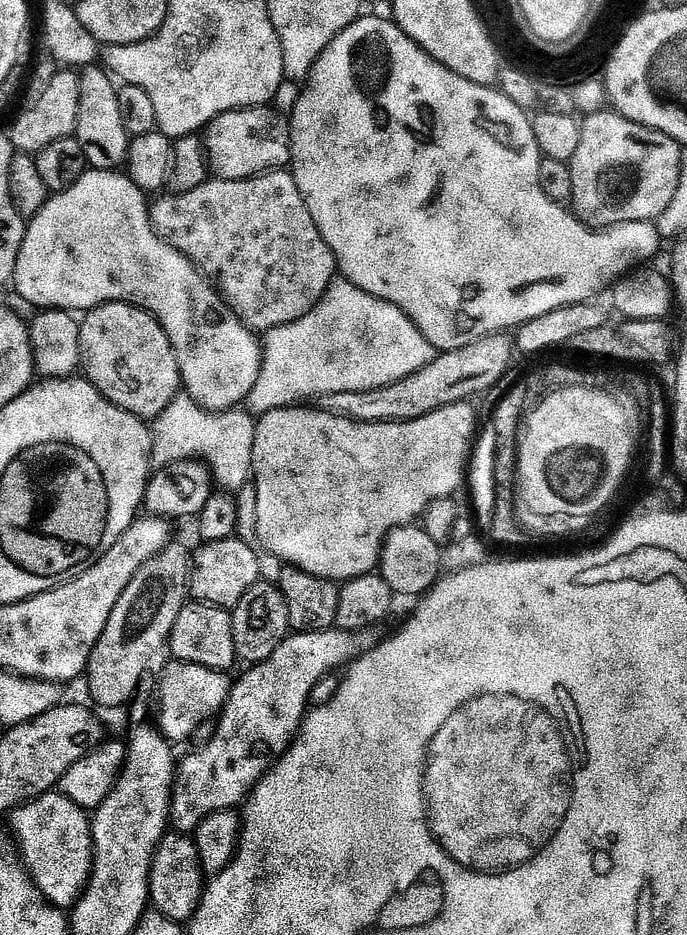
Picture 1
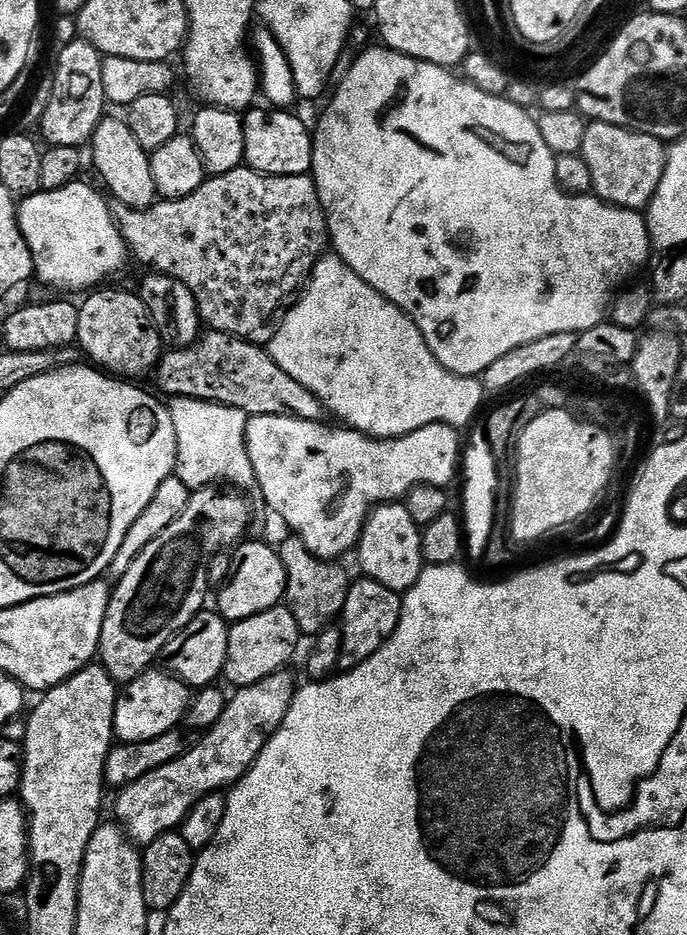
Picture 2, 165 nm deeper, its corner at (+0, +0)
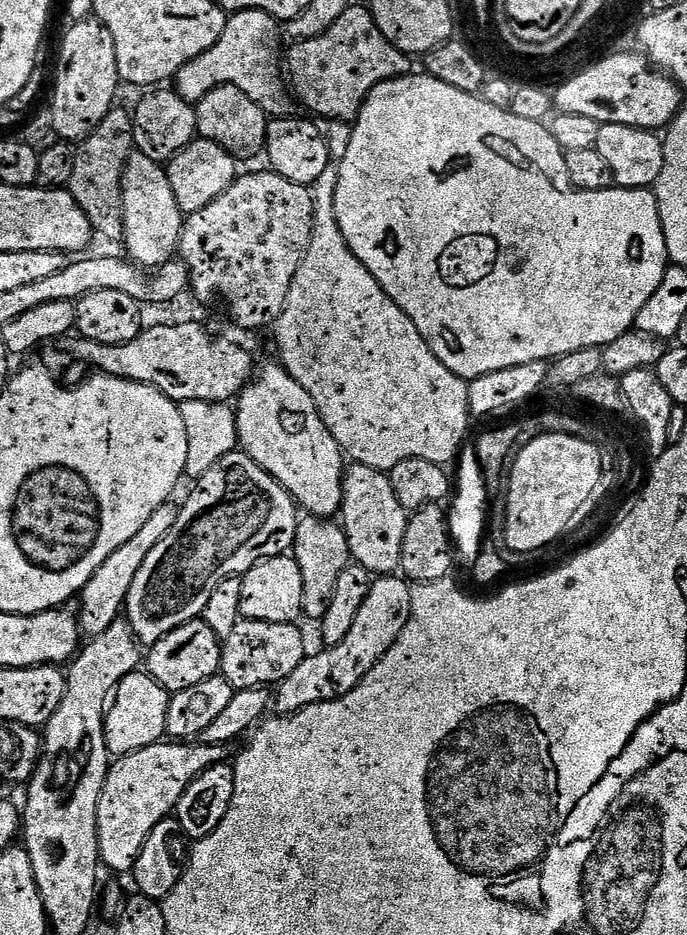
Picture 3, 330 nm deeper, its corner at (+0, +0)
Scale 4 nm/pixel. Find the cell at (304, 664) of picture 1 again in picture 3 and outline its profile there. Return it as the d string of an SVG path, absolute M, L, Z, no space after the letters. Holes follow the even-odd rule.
M199 742L151 744L129 756L111 761L102 798L98 798L98 846L100 862L112 872L131 873L150 830L173 815L190 782L210 766L225 763L225 745Z

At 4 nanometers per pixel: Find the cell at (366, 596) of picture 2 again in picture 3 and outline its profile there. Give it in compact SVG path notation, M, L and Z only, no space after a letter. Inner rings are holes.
M377 575L371 581L369 593L366 594L362 606L358 606L357 617L354 618L353 625L347 631L346 638L342 639L338 645L325 647L317 656L305 655L298 670L292 671L290 678L275 685L274 708L277 708L275 711L281 716L291 716L293 712L302 710L306 706L330 702L350 694L350 690L354 690L354 686L358 686L358 682L362 682L362 678L366 678L366 674L370 674L370 670L374 670L374 666L380 661L382 654L386 654L386 650L390 650L390 646L394 646L394 642L398 642L398 634L402 634L402 630L406 630L406 622L410 618L412 589L413 585L403 575Z

